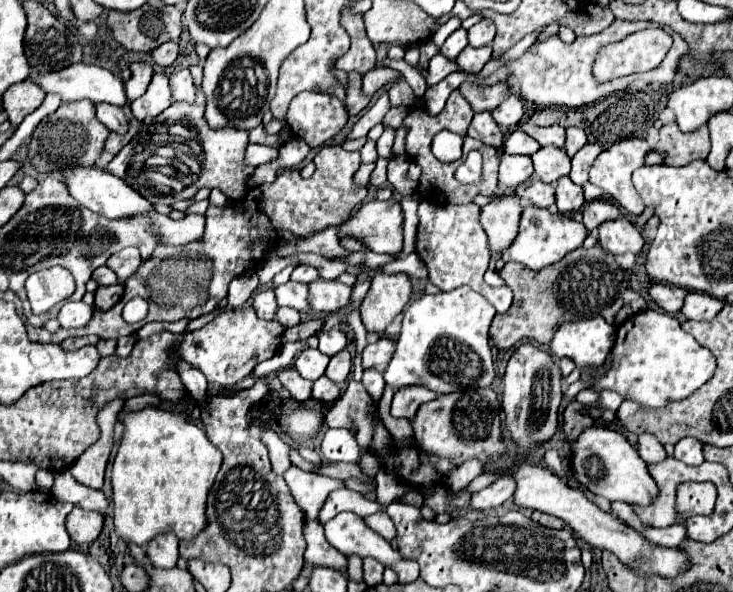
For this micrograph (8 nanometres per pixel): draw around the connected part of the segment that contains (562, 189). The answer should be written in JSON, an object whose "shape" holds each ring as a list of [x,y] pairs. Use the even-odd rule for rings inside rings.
{"shape":[[[568,176],[560,178],[556,182],[556,206],[562,214],[572,214],[580,210],[584,204],[584,192],[582,186],[576,186]]]}

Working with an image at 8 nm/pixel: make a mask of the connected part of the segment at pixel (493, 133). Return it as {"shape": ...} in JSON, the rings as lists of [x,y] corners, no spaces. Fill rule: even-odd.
{"shape":[[[478,112],[474,114],[474,120],[468,128],[468,136],[476,138],[484,144],[490,144],[494,148],[500,148],[504,142],[504,134],[500,130],[500,126],[494,122],[490,112]]]}

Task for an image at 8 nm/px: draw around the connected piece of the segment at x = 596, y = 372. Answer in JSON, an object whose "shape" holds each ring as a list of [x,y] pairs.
{"shape":[[[644,310],[644,312],[634,314],[624,324],[618,326],[616,344],[612,350],[612,368],[608,372],[602,372],[602,366],[592,368],[592,376],[596,378],[594,390],[598,390],[598,392],[606,390],[606,388],[616,390],[622,396],[626,396],[628,400],[636,400],[644,406],[660,408],[668,400],[688,398],[702,384],[706,384],[708,378],[712,378],[714,370],[716,370],[716,358],[704,346],[698,346],[698,342],[690,334],[686,334],[674,316],[660,312],[660,310]]]}

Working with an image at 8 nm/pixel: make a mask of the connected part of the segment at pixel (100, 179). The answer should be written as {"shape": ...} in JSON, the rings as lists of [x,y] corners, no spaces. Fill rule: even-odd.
{"shape":[[[72,166],[70,170],[72,172],[68,172],[66,168],[60,170],[60,174],[64,176],[64,184],[68,188],[68,194],[72,194],[72,198],[76,198],[78,204],[90,208],[100,216],[116,220],[116,218],[130,218],[152,210],[152,204],[146,198],[136,194],[136,190],[132,190],[124,180],[116,178],[108,170],[102,170],[98,166]]]}

